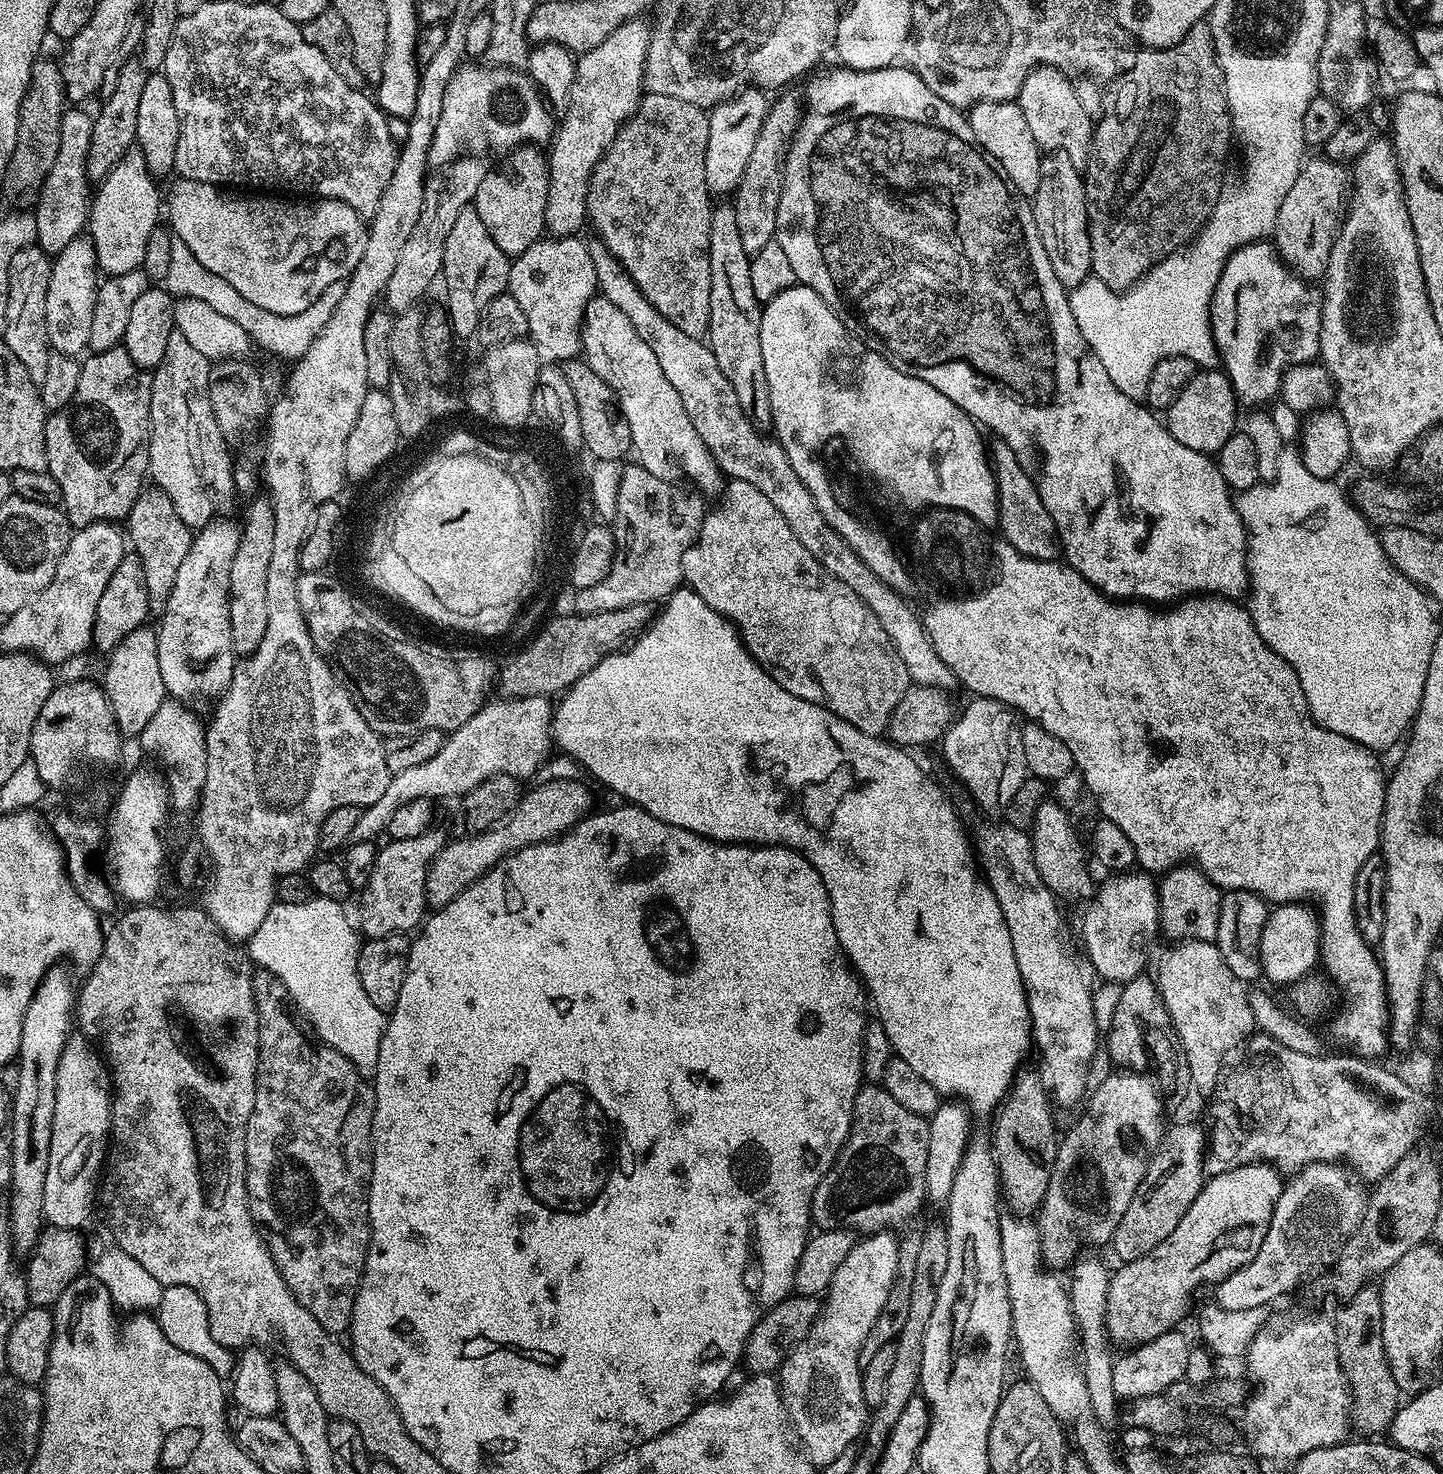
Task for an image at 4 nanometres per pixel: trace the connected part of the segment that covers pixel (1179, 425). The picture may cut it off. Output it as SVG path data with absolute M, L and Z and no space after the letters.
M1200 370L1188 385L1174 398L1174 402L1166 409L1166 427L1169 434L1182 446L1190 450L1216 454L1233 433L1237 431L1236 408L1238 401L1228 374L1223 370Z

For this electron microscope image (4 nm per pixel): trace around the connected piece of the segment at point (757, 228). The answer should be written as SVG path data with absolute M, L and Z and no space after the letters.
M792 90L781 91L777 96L780 97L769 103L768 116L762 122L758 142L754 142L754 150L750 150L750 162L746 162L746 170L734 193L738 234L742 238L742 246L750 254L762 250L762 246L766 246L776 238L780 191L784 185L782 154L787 153L792 137L796 135L796 130L800 127L801 97L799 100Z

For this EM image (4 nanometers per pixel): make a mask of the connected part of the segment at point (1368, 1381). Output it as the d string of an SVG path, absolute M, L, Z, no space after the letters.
M1365 1286L1352 1296L1343 1301L1344 1304L1334 1315L1336 1325L1336 1349L1340 1365L1344 1371L1344 1377L1348 1383L1348 1394L1352 1397L1352 1424L1355 1431L1360 1434L1380 1434L1392 1423L1395 1414L1402 1405L1402 1393L1400 1387L1394 1382L1394 1374L1388 1365L1386 1350L1382 1342L1382 1302L1380 1290L1376 1286Z

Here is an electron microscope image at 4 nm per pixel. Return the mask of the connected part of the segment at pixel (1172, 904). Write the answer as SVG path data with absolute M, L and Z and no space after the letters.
M1195 863L1177 864L1159 877L1160 922L1159 927L1173 941L1211 940L1218 934L1218 914L1222 890L1209 880L1202 869Z

